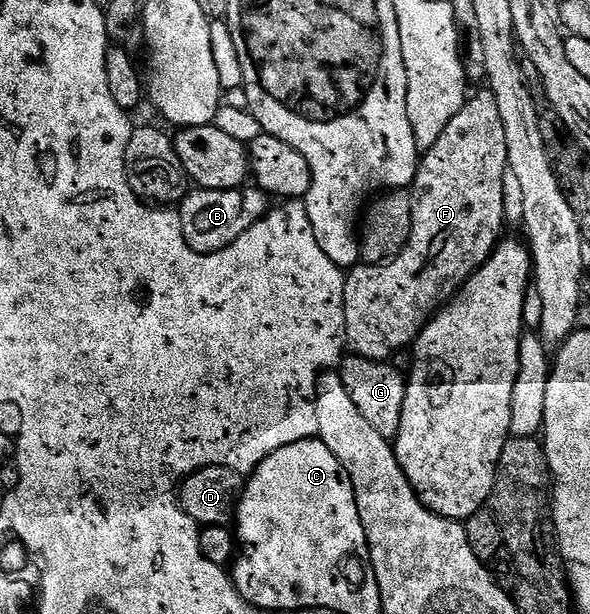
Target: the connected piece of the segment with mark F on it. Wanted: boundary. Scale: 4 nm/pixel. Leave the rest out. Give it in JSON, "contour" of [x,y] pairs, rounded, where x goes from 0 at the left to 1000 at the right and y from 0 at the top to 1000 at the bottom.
{"contour":[[[817,145],[793,156],[788,169],[771,184],[764,204],[751,210],[751,223],[731,243],[712,254],[707,267],[707,285],[697,300],[697,316],[700,321],[700,365],[697,366],[697,386],[690,399],[673,414],[661,428],[644,432],[607,432],[586,446],[585,476],[581,490],[585,492],[585,555],[590,570],[602,578],[614,578],[617,585],[642,585],[647,588],[664,586],[666,577],[676,568],[695,564],[720,534],[722,526],[780,474],[783,464],[795,456],[802,443],[810,441],[820,428],[829,423],[836,412],[836,404],[842,401],[851,388],[849,368],[858,368],[859,358],[854,350],[853,331],[853,285],[854,277],[863,272],[859,256],[859,217],[853,210],[853,184],[846,184],[846,169],[839,164],[839,151],[827,145]]]}

